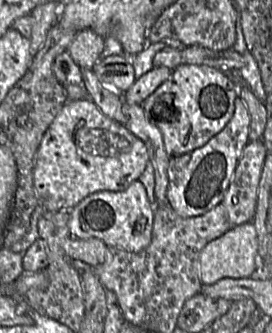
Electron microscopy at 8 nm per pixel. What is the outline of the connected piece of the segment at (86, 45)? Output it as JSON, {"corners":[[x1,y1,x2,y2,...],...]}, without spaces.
{"corners":[[82,30,75,35,67,51,81,69,93,69,101,58,104,44,104,37,92,30]]}

